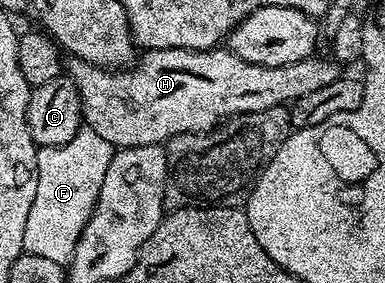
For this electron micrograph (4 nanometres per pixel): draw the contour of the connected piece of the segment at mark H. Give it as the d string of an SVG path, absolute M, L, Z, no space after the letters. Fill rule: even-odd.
M216 46L206 52L190 52L184 48L152 48L144 51L129 70L112 70L107 66L90 64L74 58L66 61L66 75L79 91L83 111L83 124L91 128L105 142L116 149L150 144L166 145L167 141L183 132L209 132L220 122L240 116L243 112L269 110L278 104L287 106L313 90L322 90L329 82L340 79L340 65L334 59L322 60L319 54L309 56L301 62L289 62L285 66L257 66L245 62L226 47Z

